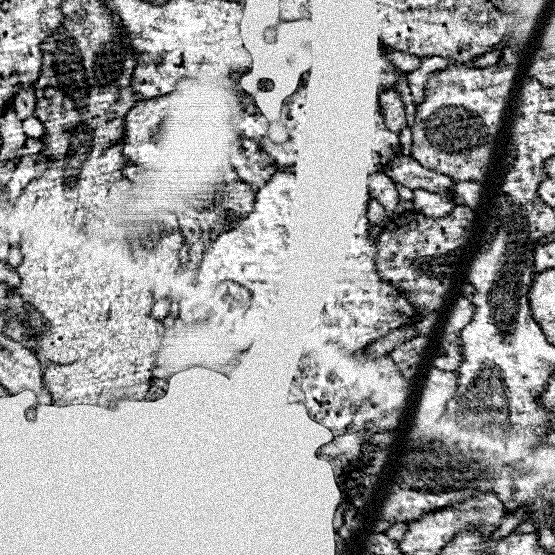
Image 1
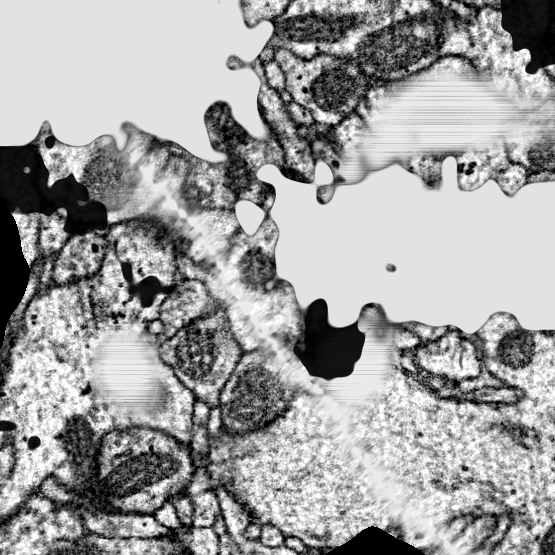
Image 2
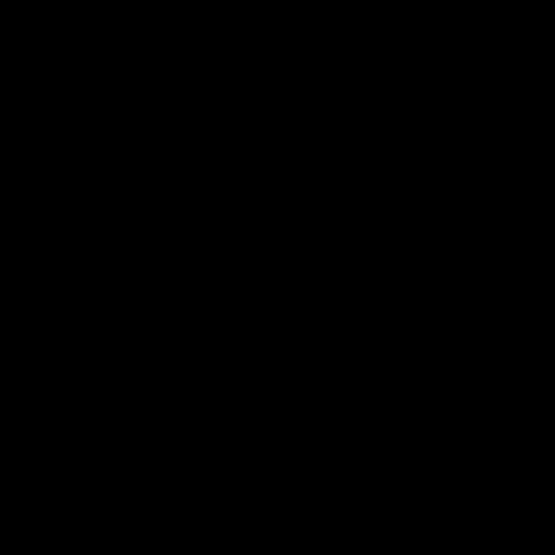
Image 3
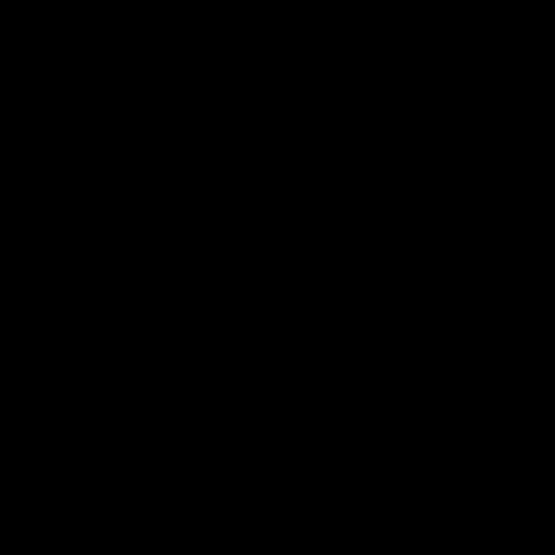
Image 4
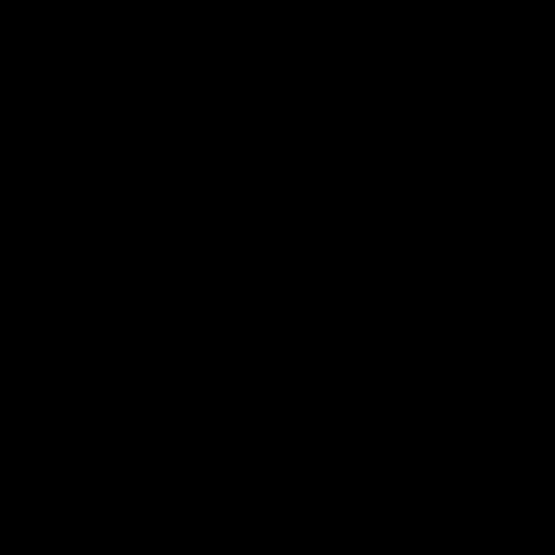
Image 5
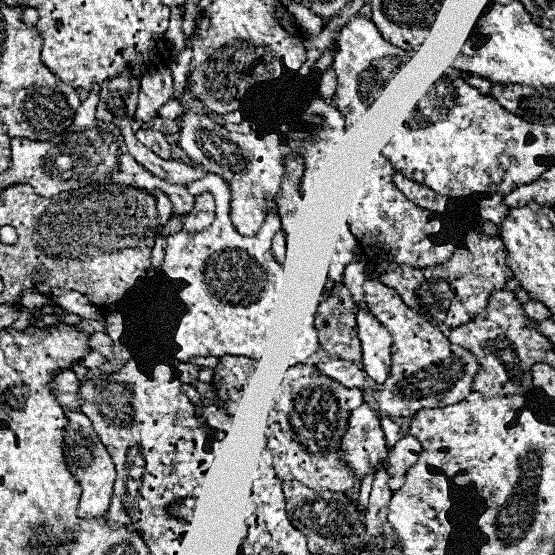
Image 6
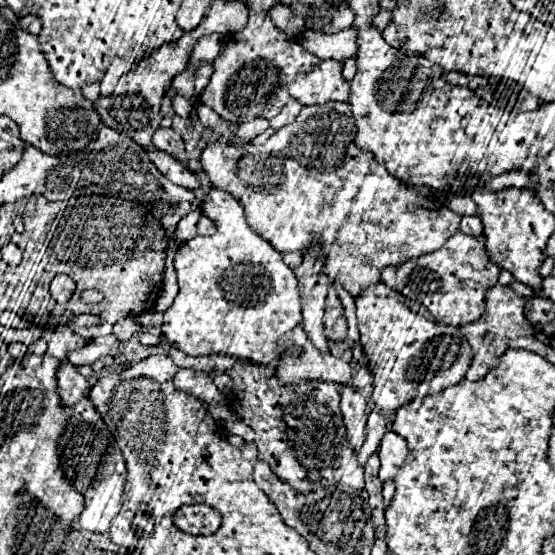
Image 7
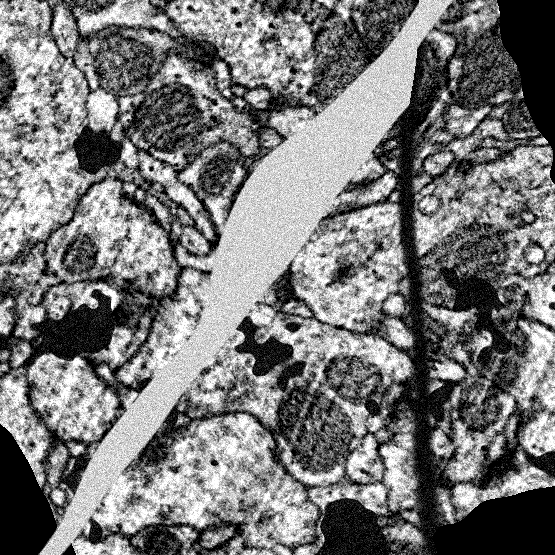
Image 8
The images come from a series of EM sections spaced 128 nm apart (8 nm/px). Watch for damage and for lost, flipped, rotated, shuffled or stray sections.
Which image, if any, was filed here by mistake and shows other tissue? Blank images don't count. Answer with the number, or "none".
none

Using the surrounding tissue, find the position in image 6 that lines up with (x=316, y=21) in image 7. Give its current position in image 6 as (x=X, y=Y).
(x=299, y=13)

